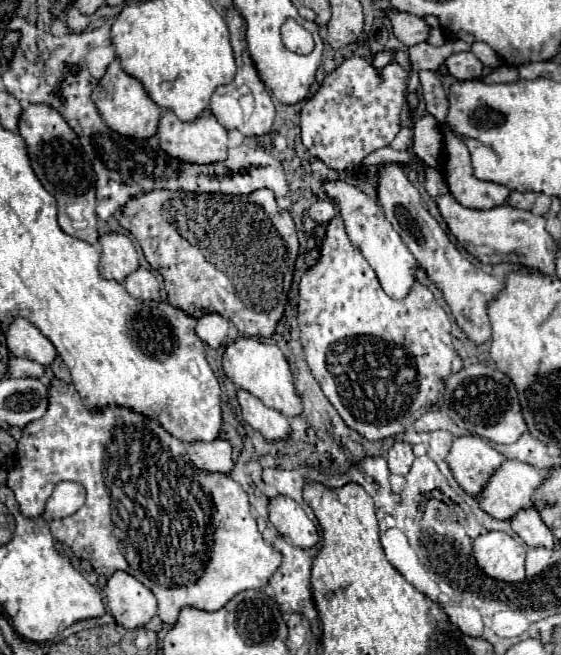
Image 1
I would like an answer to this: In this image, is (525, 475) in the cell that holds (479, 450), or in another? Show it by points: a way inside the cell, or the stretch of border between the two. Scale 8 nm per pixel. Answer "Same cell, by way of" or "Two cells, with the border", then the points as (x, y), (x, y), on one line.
Two cells, with the border (476, 499), (477, 496), (481, 495), (481, 492), (485, 491), (485, 486), (489, 484), (489, 480), (493, 479), (495, 472), (508, 459)

